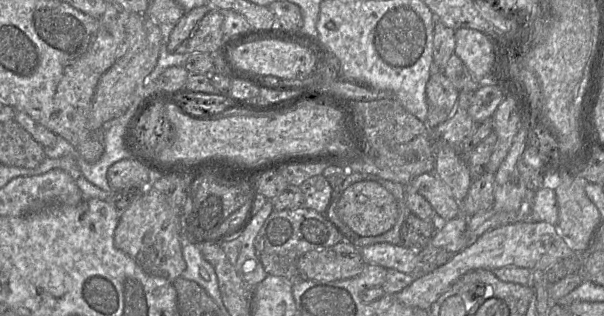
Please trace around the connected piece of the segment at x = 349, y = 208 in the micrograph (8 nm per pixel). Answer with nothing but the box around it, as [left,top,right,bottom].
[337,180,398,235]

